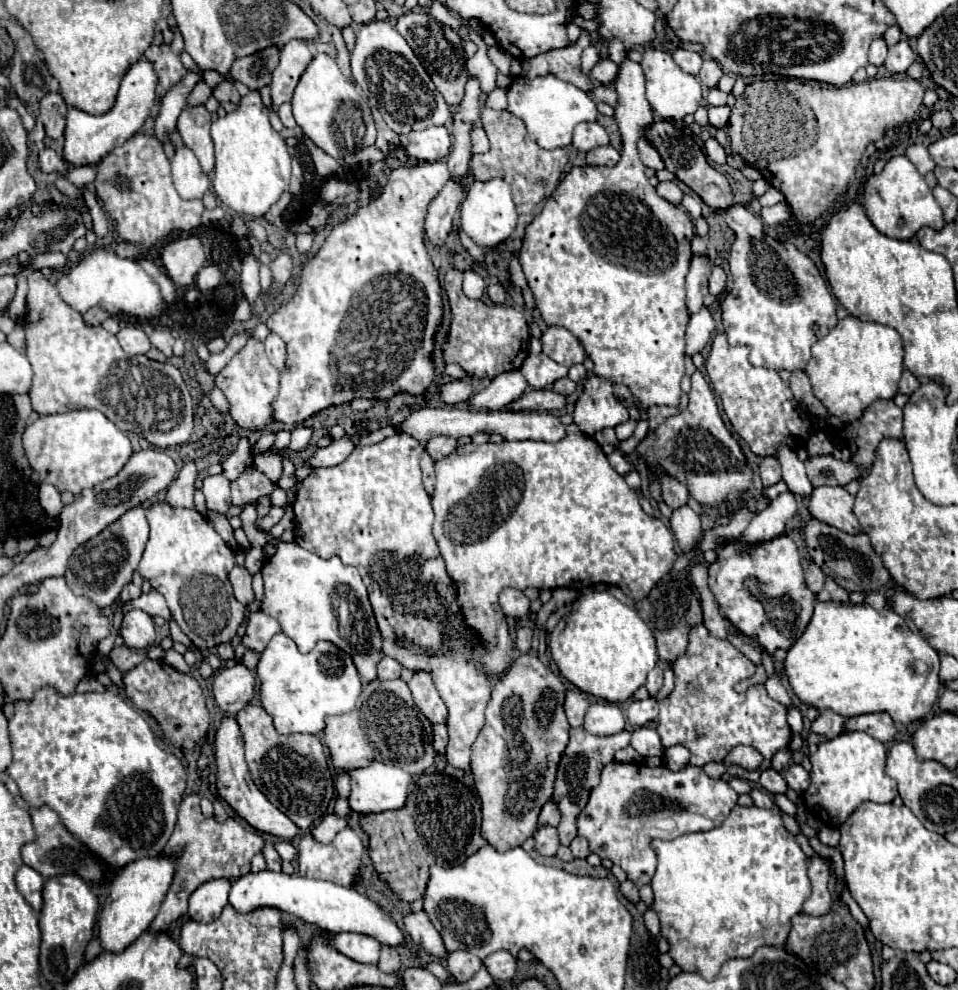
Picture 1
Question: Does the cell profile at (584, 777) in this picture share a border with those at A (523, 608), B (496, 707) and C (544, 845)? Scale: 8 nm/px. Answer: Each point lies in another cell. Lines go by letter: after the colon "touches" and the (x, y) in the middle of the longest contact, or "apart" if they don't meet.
A: apart
B: touches (558, 763)
C: touches (558, 836)

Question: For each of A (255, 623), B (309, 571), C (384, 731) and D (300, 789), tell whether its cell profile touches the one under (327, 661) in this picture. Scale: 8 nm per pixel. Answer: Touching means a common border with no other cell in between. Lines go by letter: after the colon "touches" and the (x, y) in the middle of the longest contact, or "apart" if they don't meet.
A: touches (269, 642)
B: touches (333, 645)
C: touches (341, 713)
D: touches (277, 730)

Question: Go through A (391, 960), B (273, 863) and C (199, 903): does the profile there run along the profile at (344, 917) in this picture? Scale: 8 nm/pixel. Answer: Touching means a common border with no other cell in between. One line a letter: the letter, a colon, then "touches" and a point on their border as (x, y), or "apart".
A: touches (389, 945)
B: touches (274, 871)
C: touches (229, 891)

